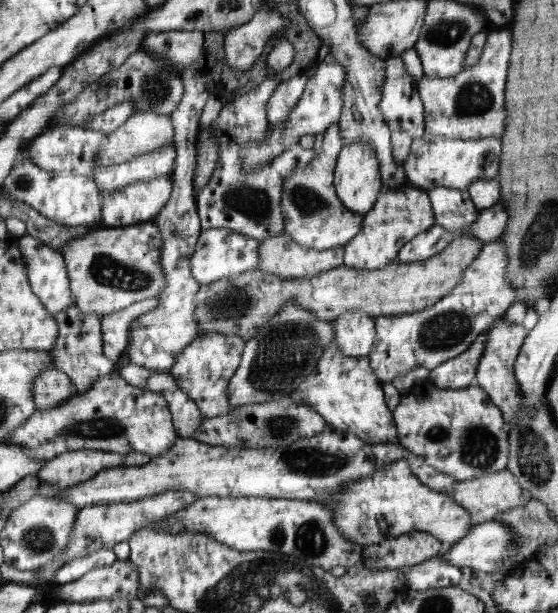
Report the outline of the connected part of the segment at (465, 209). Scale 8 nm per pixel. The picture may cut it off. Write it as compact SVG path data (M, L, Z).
M436 187L428 192L435 223L457 236L472 238L470 227L476 223L481 211L467 191L450 187Z

